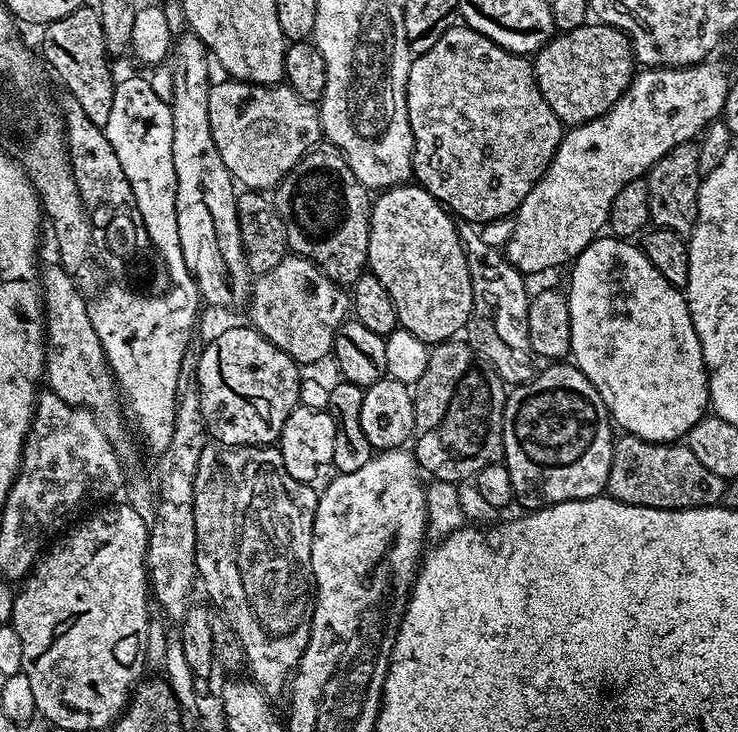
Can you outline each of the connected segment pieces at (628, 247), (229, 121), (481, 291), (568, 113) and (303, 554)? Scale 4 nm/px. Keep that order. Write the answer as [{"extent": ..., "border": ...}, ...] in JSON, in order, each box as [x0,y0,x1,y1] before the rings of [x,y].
[{"extent":[566,234,710,444],"border":[[[601,234],[592,240],[590,246],[576,256],[570,271],[572,281],[566,287],[572,339],[570,356],[594,390],[598,390],[609,417],[617,425],[620,423],[629,436],[655,444],[683,441],[710,408],[702,342],[698,342],[690,318],[687,295],[654,270],[643,248],[611,234]]]},{"extent":[208,78,322,190],"border":[[[224,78],[221,84],[213,83],[208,90],[208,101],[210,102],[210,134],[214,134],[214,146],[218,146],[218,154],[222,154],[222,162],[226,162],[226,170],[232,175],[233,181],[239,182],[248,190],[272,190],[280,183],[280,179],[290,171],[301,158],[317,147],[322,140],[322,129],[320,127],[320,108],[313,101],[298,98],[294,90],[287,83],[278,84],[247,84],[244,80],[233,80]]]},{"extent":[456,220,534,386],"border":[[[456,220],[456,229],[458,238],[464,243],[464,253],[466,254],[466,266],[470,270],[470,282],[472,283],[472,317],[468,319],[466,329],[467,343],[471,344],[473,353],[481,361],[496,367],[496,372],[504,380],[509,380],[509,385],[515,386],[529,379],[530,371],[528,367],[534,363],[530,338],[528,337],[528,302],[530,291],[524,285],[526,280],[525,273],[519,272],[512,263],[508,261],[507,255],[500,252],[491,244],[490,241],[484,240],[484,236],[477,225],[472,224],[469,220]]]},{"extent":[534,22,638,126],"border":[[[585,22],[579,28],[553,36],[545,48],[535,53],[534,67],[538,90],[542,90],[542,98],[546,98],[546,106],[554,110],[561,124],[575,126],[596,120],[612,109],[614,102],[618,102],[618,98],[622,98],[624,91],[632,85],[638,61],[632,55],[632,42],[625,32],[620,32],[609,24]]]},{"extent":[194,446,318,698],"border":[[[224,446],[217,450],[215,447],[205,447],[202,458],[198,458],[198,466],[196,467],[196,473],[194,474],[194,534],[196,535],[196,570],[199,579],[202,581],[202,588],[208,591],[208,596],[217,604],[219,611],[228,620],[230,626],[233,628],[234,633],[237,634],[240,639],[242,650],[244,651],[244,659],[247,667],[252,667],[252,673],[250,673],[251,679],[259,686],[264,692],[264,695],[269,698],[275,698],[275,696],[285,695],[286,689],[290,684],[290,677],[295,673],[296,667],[300,665],[300,659],[302,654],[306,650],[308,645],[308,639],[310,638],[310,630],[312,629],[312,615],[314,614],[314,606],[316,605],[316,579],[312,573],[312,531],[314,530],[314,514],[316,513],[316,502],[318,499],[318,492],[312,484],[303,484],[298,482],[294,478],[290,478],[290,474],[286,470],[286,466],[282,462],[282,454],[279,447],[276,446],[261,446],[259,448],[234,448],[231,446]]]}]

